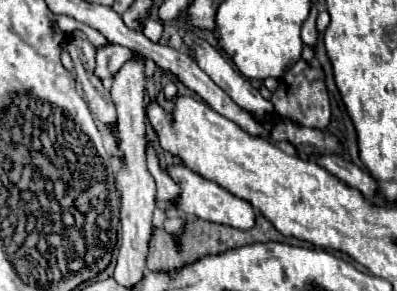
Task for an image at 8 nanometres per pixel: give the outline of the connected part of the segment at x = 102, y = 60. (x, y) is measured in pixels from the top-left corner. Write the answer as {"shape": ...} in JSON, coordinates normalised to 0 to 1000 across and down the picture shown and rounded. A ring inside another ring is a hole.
{"shape":[[[272,151],[262,165],[242,172],[242,234],[237,254],[247,268],[272,268],[287,261],[302,227],[332,192],[332,172],[312,165],[312,158],[292,158],[292,151]]]}

